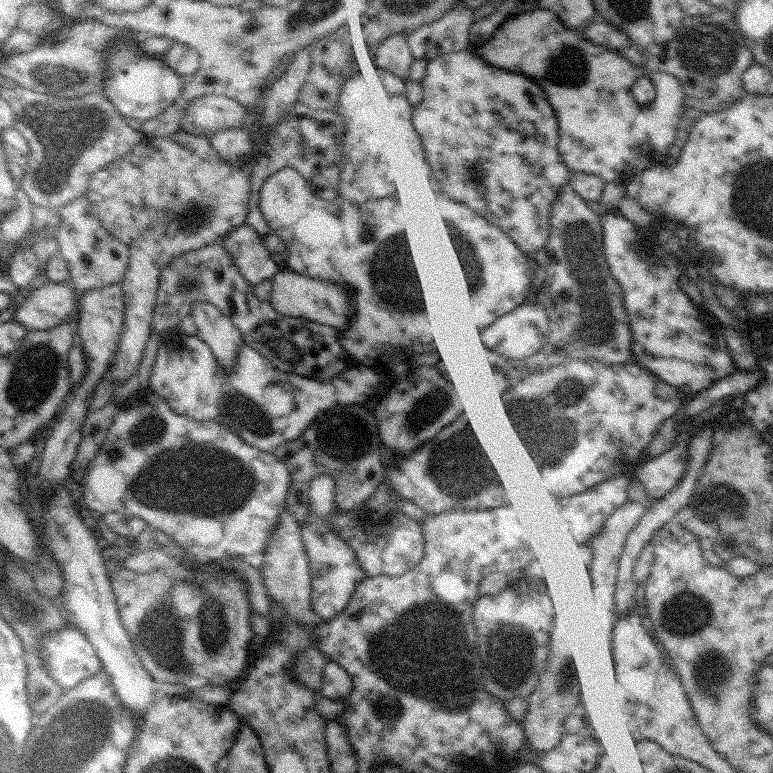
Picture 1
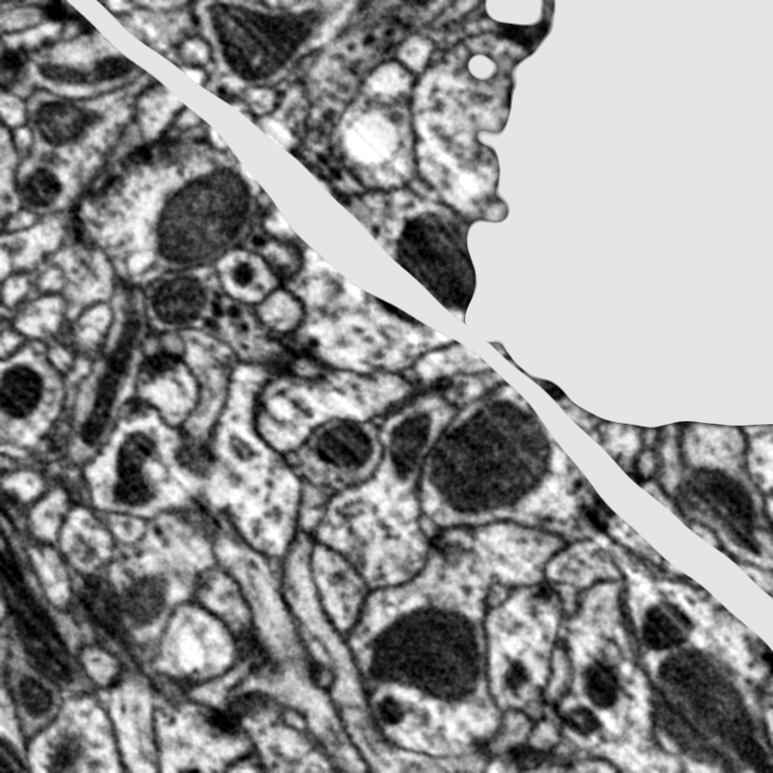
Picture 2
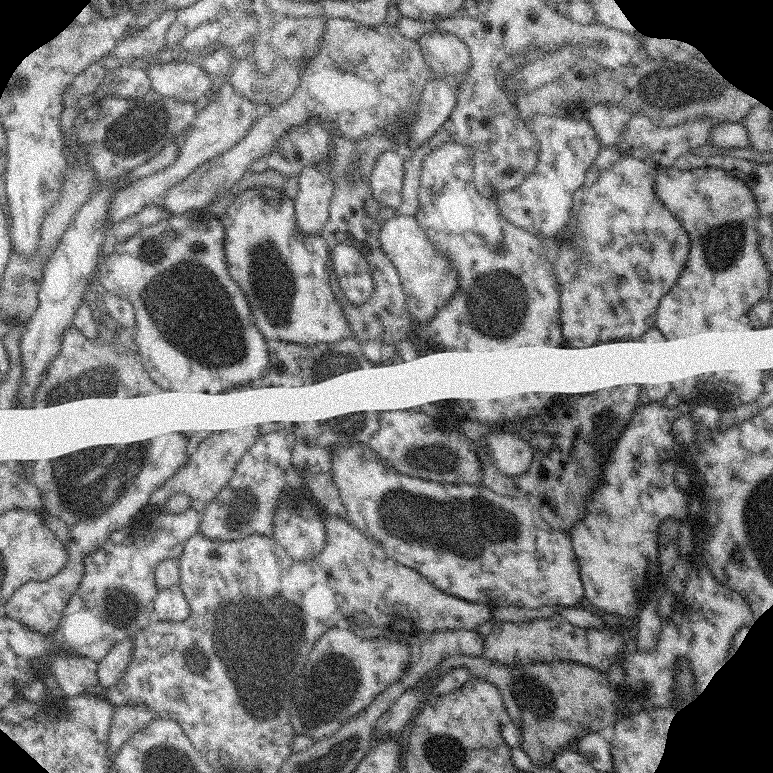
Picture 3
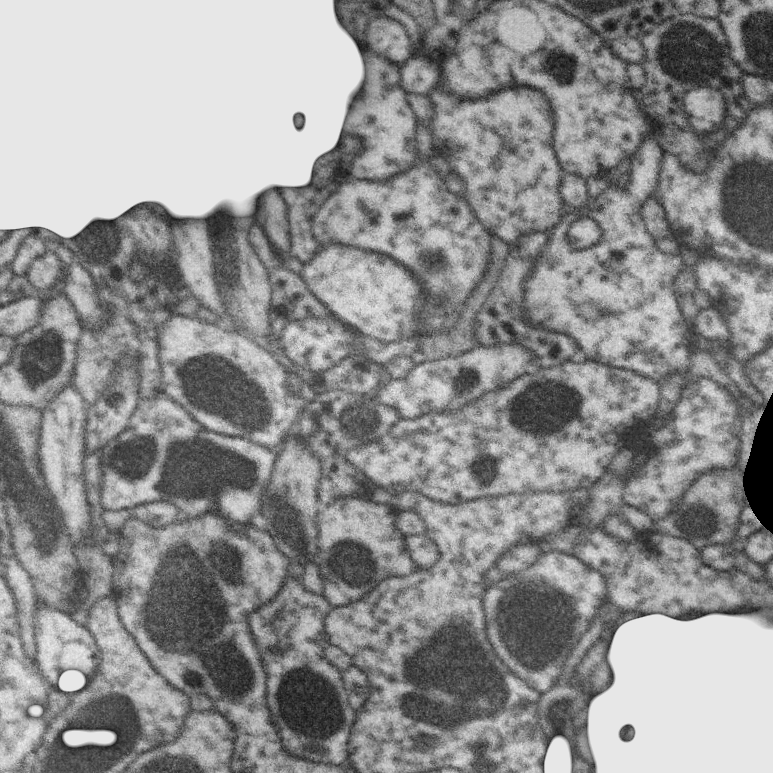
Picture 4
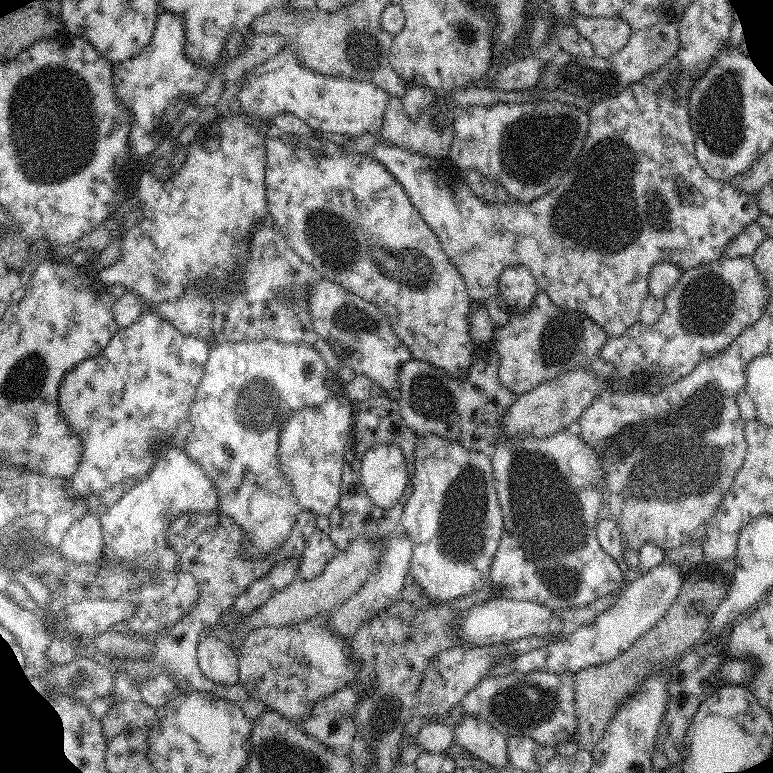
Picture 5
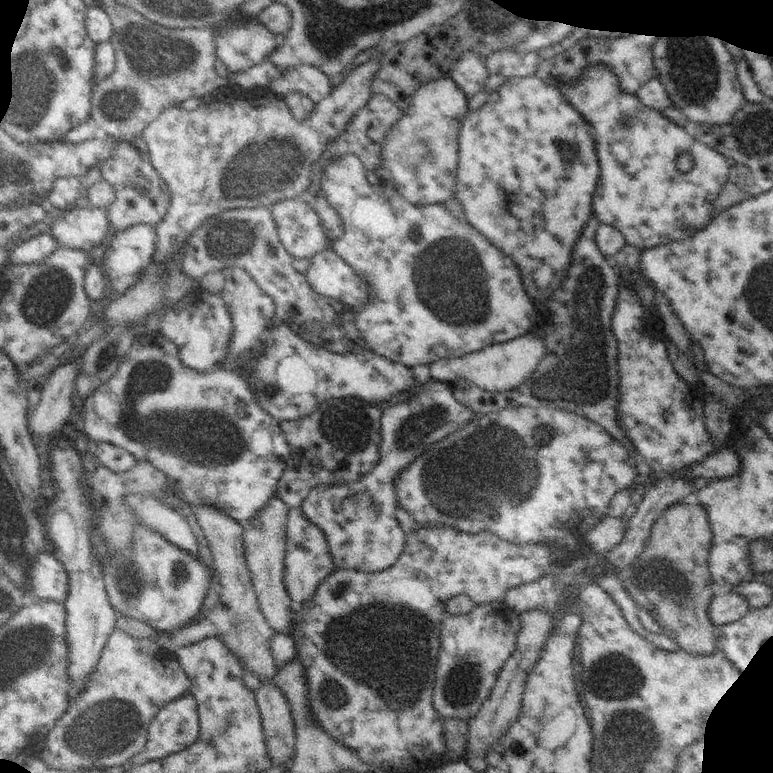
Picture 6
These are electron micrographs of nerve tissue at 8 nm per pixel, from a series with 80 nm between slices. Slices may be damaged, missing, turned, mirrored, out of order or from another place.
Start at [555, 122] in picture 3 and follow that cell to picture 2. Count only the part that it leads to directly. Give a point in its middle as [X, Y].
[375, 140]

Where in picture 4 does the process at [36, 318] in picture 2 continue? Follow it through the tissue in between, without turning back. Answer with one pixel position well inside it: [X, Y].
[14, 319]

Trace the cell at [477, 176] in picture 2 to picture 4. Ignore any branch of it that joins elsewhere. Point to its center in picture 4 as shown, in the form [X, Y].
[503, 147]

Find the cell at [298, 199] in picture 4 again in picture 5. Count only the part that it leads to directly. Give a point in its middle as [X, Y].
[210, 545]

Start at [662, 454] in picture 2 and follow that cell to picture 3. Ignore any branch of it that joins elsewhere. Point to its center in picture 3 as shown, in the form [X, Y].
[571, 441]

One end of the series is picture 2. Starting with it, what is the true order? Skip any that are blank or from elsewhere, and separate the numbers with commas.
2, 6, 1, 3, 5, 4

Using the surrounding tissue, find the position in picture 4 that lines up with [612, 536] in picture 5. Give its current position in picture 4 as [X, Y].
[151, 520]

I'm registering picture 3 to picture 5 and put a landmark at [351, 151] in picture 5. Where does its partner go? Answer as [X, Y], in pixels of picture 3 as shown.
[507, 605]

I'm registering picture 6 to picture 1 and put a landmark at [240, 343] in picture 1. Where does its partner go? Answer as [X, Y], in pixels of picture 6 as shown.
[271, 309]

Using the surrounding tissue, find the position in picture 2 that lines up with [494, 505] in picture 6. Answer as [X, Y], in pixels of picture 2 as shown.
[510, 487]

